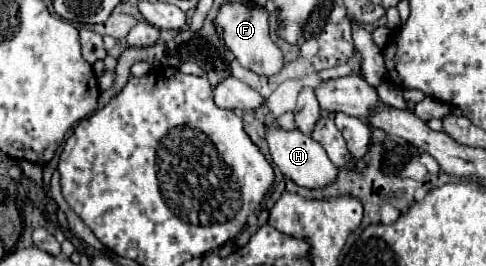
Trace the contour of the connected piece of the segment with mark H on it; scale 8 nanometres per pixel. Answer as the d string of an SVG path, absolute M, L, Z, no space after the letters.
M276 127L276 129L268 129L266 141L272 153L272 161L278 165L282 175L292 179L296 185L306 187L306 189L322 189L336 181L338 167L328 159L324 147L318 141L314 141L310 135L304 135L298 129L286 131L286 129Z

